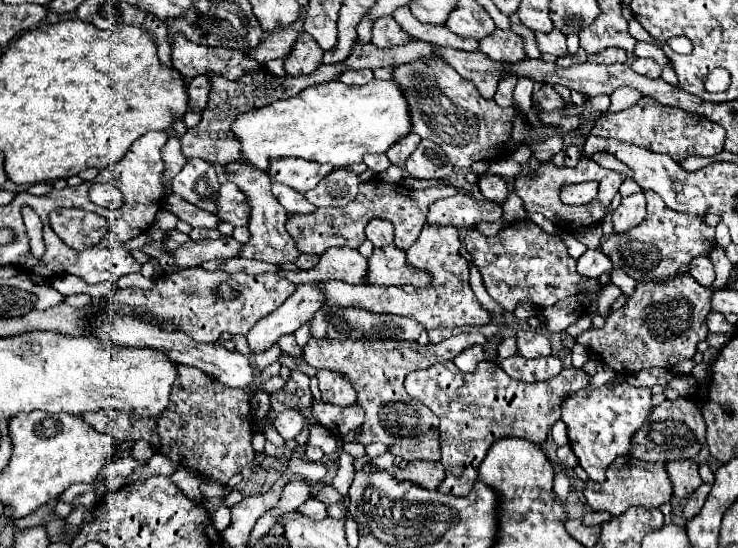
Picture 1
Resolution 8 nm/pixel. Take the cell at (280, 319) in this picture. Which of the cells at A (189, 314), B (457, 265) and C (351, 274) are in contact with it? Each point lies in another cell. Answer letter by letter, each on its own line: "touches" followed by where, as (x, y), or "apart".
A: touches (271, 312)
B: touches (322, 294)
C: touches (308, 282)

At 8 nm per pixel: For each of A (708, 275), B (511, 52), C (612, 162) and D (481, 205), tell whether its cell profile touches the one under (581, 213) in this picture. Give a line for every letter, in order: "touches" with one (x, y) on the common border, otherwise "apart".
A: apart
B: apart
C: touches (607, 168)
D: apart

